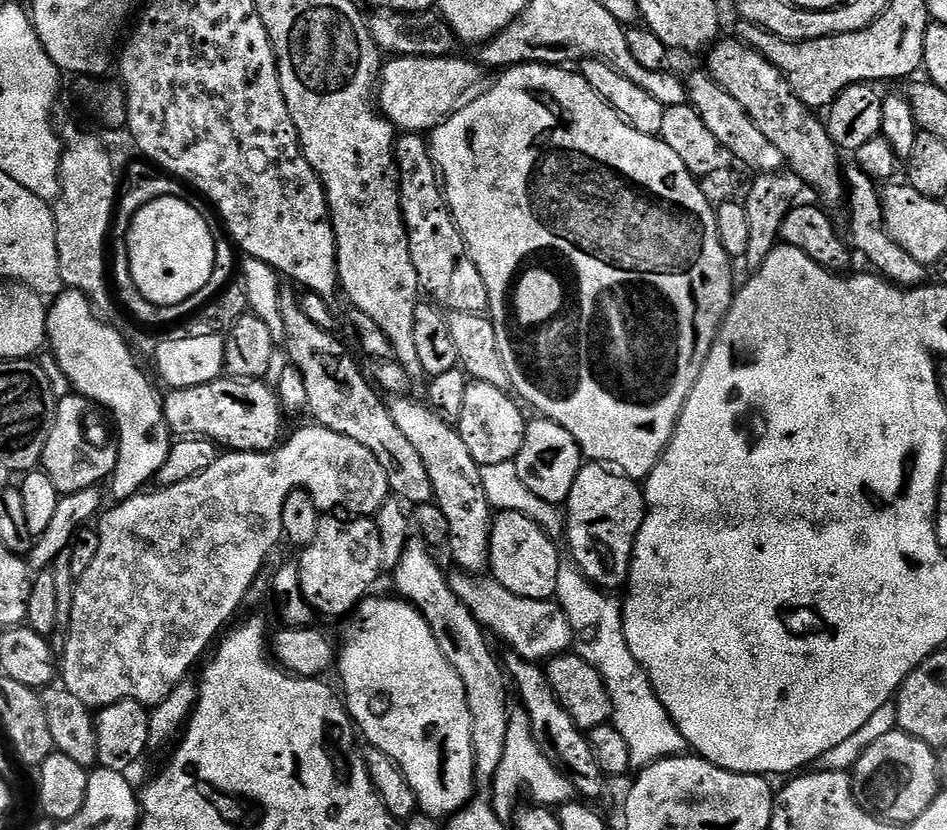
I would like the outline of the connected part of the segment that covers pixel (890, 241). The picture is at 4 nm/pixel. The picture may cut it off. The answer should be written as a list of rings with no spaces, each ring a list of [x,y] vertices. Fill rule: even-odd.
[[[855,166],[849,167],[846,172],[846,205],[848,204],[848,232],[846,228],[846,236],[850,241],[851,247],[857,253],[860,252],[873,264],[875,271],[883,276],[885,280],[890,280],[894,284],[899,284],[902,288],[919,288],[929,279],[929,269],[922,263],[918,262],[910,254],[906,254],[906,250],[902,250],[902,246],[896,244],[891,233],[885,227],[884,223],[884,201],[882,199],[881,189],[878,187],[877,181],[867,176],[860,168]]]

